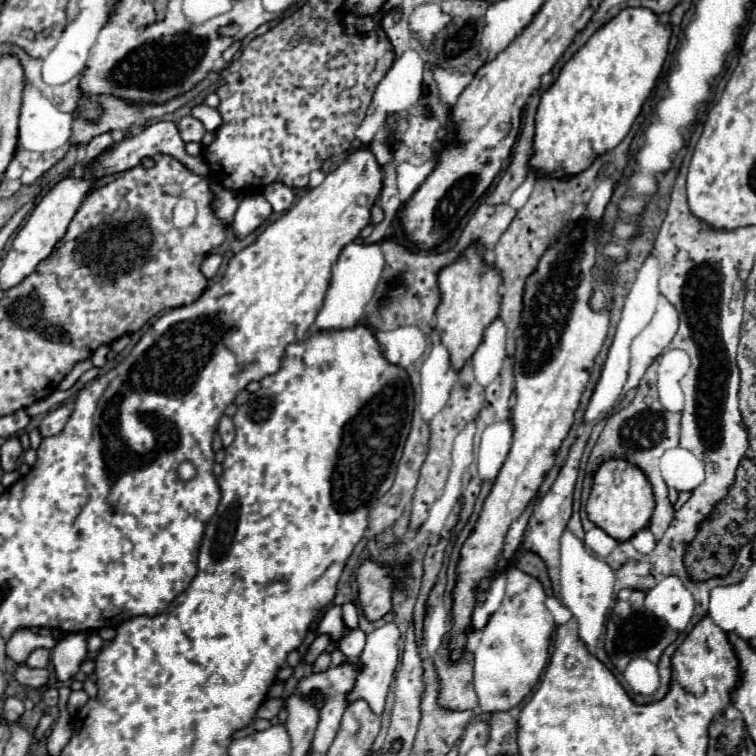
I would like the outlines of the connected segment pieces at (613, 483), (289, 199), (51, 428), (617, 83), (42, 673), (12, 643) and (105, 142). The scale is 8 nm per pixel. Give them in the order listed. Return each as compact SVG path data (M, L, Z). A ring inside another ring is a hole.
M610 458L602 462L602 466L594 472L592 492L586 504L588 518L600 526L606 534L616 538L618 542L630 540L640 528L644 528L654 512L654 494L648 478L640 468L622 458Z
M274 182L274 186L266 186L264 188L264 198L272 204L274 212L282 214L282 212L286 212L294 204L296 194L294 194L292 188L282 186L282 182Z
M60 406L60 408L56 408L56 410L52 410L52 412L48 412L46 416L44 416L44 420L40 422L40 436L42 438L48 438L48 436L56 436L56 434L60 434L62 432L62 428L64 428L64 424L66 424L66 420L68 420L68 416L70 416L70 406Z
M624 8L588 38L588 42L564 64L556 82L542 94L536 114L534 162L530 162L530 168L538 176L578 174L586 170L598 154L604 154L622 142L658 80L668 54L670 34L672 26L664 24L650 8Z
M20 664L16 670L14 670L14 678L16 682L20 682L22 686L30 686L30 688L40 688L48 682L48 676L50 672L48 670L42 670L42 668L30 668L26 664Z
M20 628L6 640L6 656L12 658L14 662L24 662L32 650L36 648L52 650L56 642L58 640L54 636L40 636L28 628Z
M104 132L100 136L94 136L90 142L88 142L88 148L86 148L86 160L84 162L90 162L90 158L98 158L98 154L102 154L102 150L108 150L112 146L112 134L110 132Z

